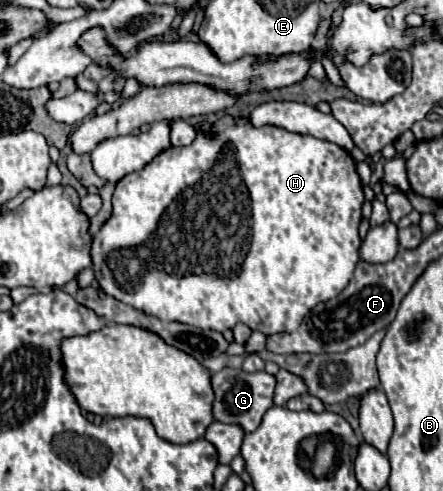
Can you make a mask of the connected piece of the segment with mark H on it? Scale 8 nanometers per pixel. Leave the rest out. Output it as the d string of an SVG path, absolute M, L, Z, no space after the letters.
M225 115L223 119L213 123L213 137L205 137L203 133L197 133L193 145L185 149L169 147L163 153L159 153L141 171L129 173L117 183L117 189L113 193L113 215L93 237L93 269L105 293L109 293L111 297L127 305L133 305L135 309L141 309L143 313L159 317L161 321L177 321L177 323L193 325L199 329L213 329L213 331L225 331L225 329L233 329L235 323L245 323L251 329L257 329L265 335L295 331L303 321L303 317L317 303L337 297L349 283L353 269L359 263L361 239L357 235L357 227L361 221L363 201L365 197L363 197L359 175L355 171L355 161L339 145L311 135L291 133L287 129L273 127L273 125L255 129L243 119L233 121L233 117Z

